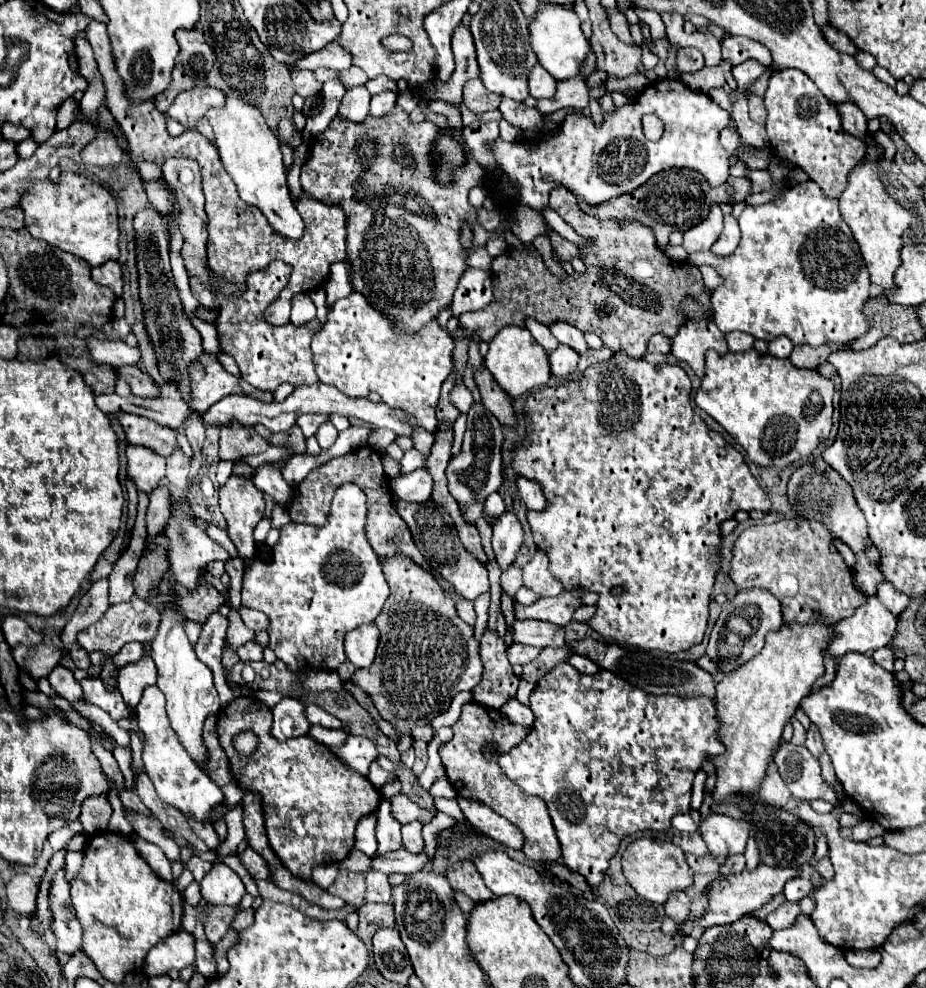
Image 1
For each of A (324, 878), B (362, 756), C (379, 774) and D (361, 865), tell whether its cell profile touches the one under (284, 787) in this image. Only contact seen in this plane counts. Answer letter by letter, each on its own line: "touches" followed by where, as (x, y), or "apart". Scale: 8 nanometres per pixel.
A: touches (320, 865)
B: touches (344, 764)
C: touches (371, 783)
D: touches (346, 856)

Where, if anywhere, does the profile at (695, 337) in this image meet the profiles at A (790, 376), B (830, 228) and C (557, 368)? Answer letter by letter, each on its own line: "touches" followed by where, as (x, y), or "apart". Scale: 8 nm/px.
A: touches (705, 359)
B: touches (717, 327)
C: apart

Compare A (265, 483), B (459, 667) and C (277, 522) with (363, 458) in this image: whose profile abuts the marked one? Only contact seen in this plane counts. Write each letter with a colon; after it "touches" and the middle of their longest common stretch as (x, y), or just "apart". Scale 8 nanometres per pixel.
A: touches (291, 497)
B: touches (422, 569)
C: touches (288, 513)

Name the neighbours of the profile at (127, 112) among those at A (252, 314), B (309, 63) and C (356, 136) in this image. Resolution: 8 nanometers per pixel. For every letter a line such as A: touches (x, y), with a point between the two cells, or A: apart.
A: touches (243, 287)
B: apart
C: touches (342, 211)

